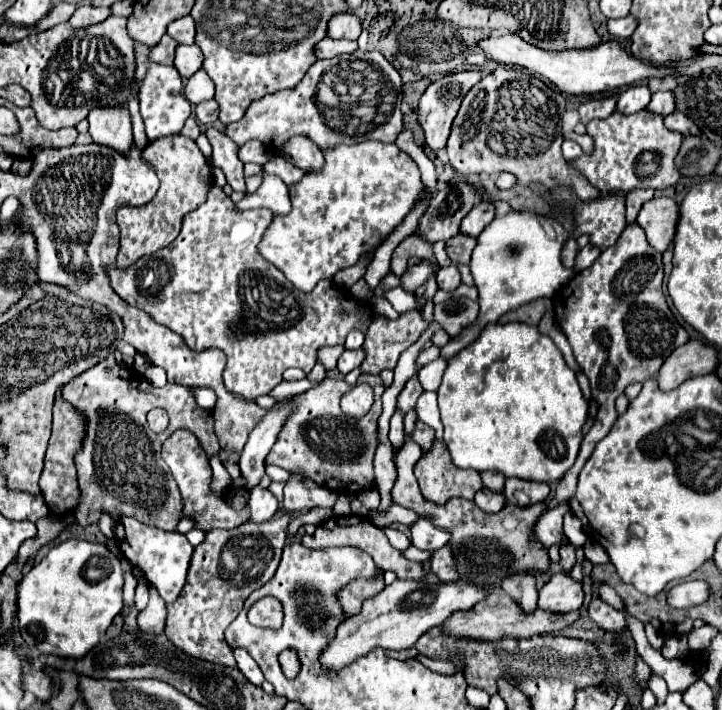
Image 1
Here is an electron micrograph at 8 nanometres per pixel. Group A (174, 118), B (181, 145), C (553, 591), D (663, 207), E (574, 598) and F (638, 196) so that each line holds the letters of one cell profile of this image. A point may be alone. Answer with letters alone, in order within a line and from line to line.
A
B
C E
D
F

